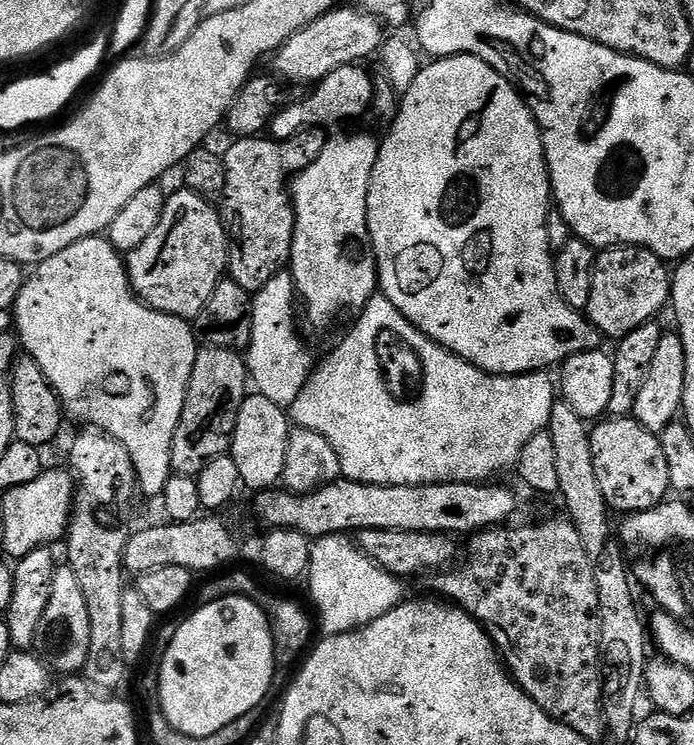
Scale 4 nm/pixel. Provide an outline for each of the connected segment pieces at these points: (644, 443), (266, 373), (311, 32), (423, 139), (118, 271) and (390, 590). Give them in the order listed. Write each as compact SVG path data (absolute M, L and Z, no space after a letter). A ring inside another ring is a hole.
M617 416L601 419L591 429L591 434L590 451L594 457L594 474L598 477L598 490L602 490L602 498L606 498L613 513L645 512L665 503L670 492L670 473L666 466L666 458L662 455L660 437L657 433L646 430L634 418Z
M287 271L278 273L263 290L251 297L252 337L246 349L248 375L255 391L270 398L278 407L291 409L294 398L302 394L312 376L314 359L312 352L304 345L300 332L296 329L298 320L298 297L296 284Z
M337 6L290 37L271 57L271 71L285 82L315 86L339 67L359 65L371 56L373 59L385 39L384 25L373 16L354 6Z
M445 56L428 63L421 67L418 78L414 78L414 86L399 97L396 114L391 121L392 129L388 137L383 137L378 162L370 178L368 229L376 255L379 291L390 298L396 309L413 326L422 330L422 334L492 376L523 376L526 372L551 369L551 364L563 365L565 360L579 352L597 351L602 343L600 331L588 321L587 315L571 308L558 290L554 250L546 234L548 214L554 208L552 179L548 173L544 139L527 102L506 77L477 56Z
M103 235L82 238L78 242L74 242L74 246L66 246L66 250L54 254L54 258L35 265L33 272L36 273L33 276L31 273L25 279L14 305L14 313L16 312L14 332L19 339L21 349L27 353L31 360L38 362L42 374L46 374L46 378L52 389L55 390L56 397L60 400L60 407L64 409L67 419L69 421L77 420L78 423L84 424L80 426L91 426L93 429L106 433L107 436L114 437L122 446L126 446L126 450L136 467L136 483L139 491L145 492L148 496L163 497L166 482L174 475L172 470L174 430L178 430L178 422L182 418L182 406L186 402L186 390L190 382L190 374L194 370L198 351L193 325L189 321L183 320L181 316L156 312L133 292L126 275L125 257L117 252L116 247Z
M347 535L321 536L312 545L310 554L310 566L306 577L306 585L312 591L312 600L320 611L318 616L318 628L324 631L325 637L340 636L343 632L354 632L357 628L364 628L370 622L382 618L397 604L401 603L401 581L385 568L379 568L373 560L364 552L360 551L355 543L352 544Z

